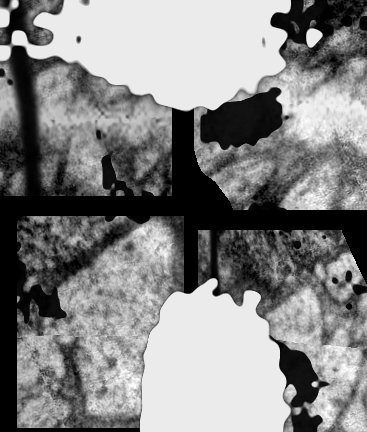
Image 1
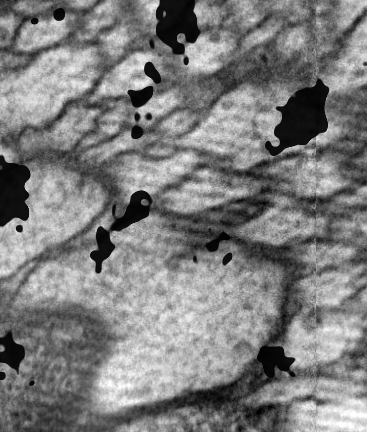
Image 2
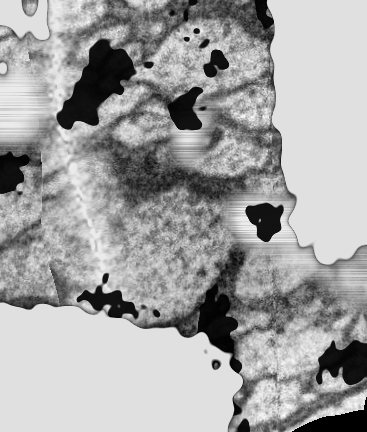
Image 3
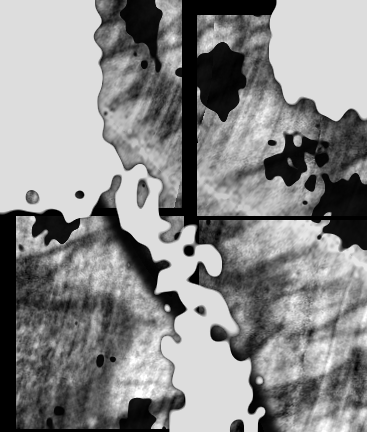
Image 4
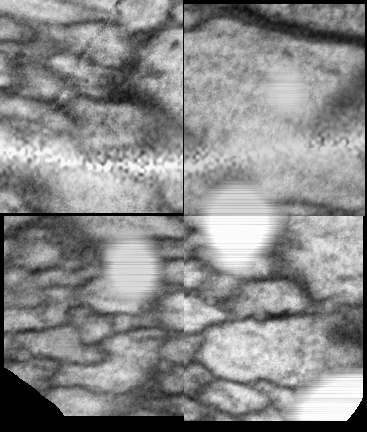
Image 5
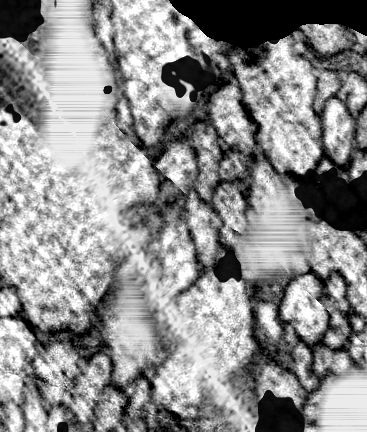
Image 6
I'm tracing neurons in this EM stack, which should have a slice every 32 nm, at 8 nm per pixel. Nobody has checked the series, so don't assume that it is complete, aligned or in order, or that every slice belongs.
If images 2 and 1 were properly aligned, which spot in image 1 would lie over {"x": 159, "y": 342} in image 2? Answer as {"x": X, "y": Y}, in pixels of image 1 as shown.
{"x": 140, "y": 294}

